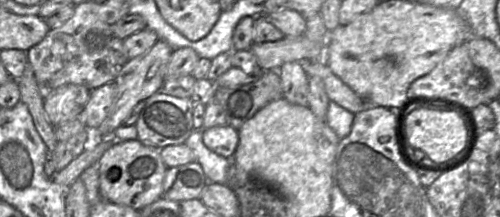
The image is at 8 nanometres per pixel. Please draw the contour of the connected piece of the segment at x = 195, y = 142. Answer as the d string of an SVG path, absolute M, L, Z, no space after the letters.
M194 129L184 143L195 153L196 161L201 165L208 182L228 184L230 159L207 148L201 130Z

